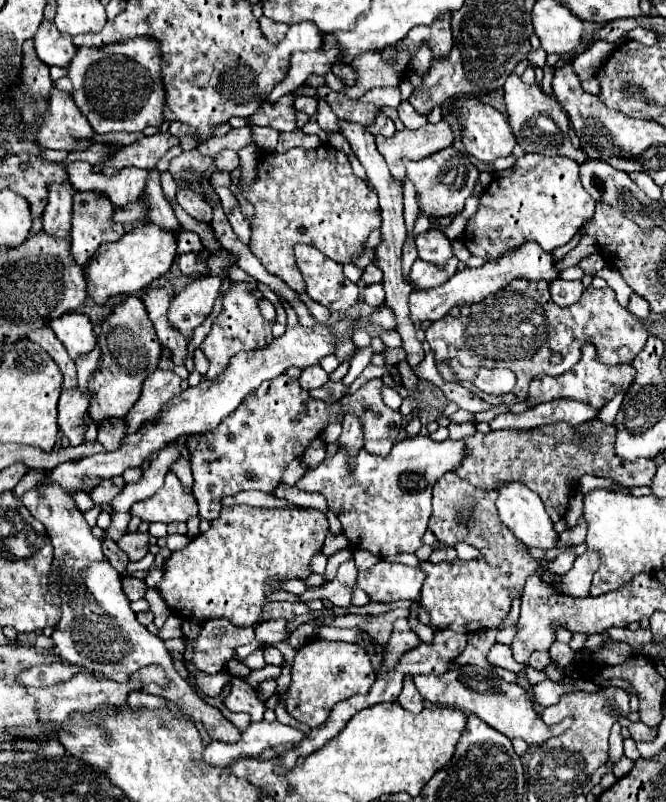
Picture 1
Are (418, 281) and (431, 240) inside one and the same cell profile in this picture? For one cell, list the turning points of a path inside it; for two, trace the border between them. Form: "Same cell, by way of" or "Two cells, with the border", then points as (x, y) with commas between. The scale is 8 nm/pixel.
Two cells, with the border (419, 258), (443, 269), (451, 262), (451, 258), (454, 256)

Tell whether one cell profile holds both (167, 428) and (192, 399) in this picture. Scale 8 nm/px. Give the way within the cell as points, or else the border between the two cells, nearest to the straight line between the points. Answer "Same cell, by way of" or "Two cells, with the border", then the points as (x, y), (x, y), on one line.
Same cell, by way of (185, 412)

